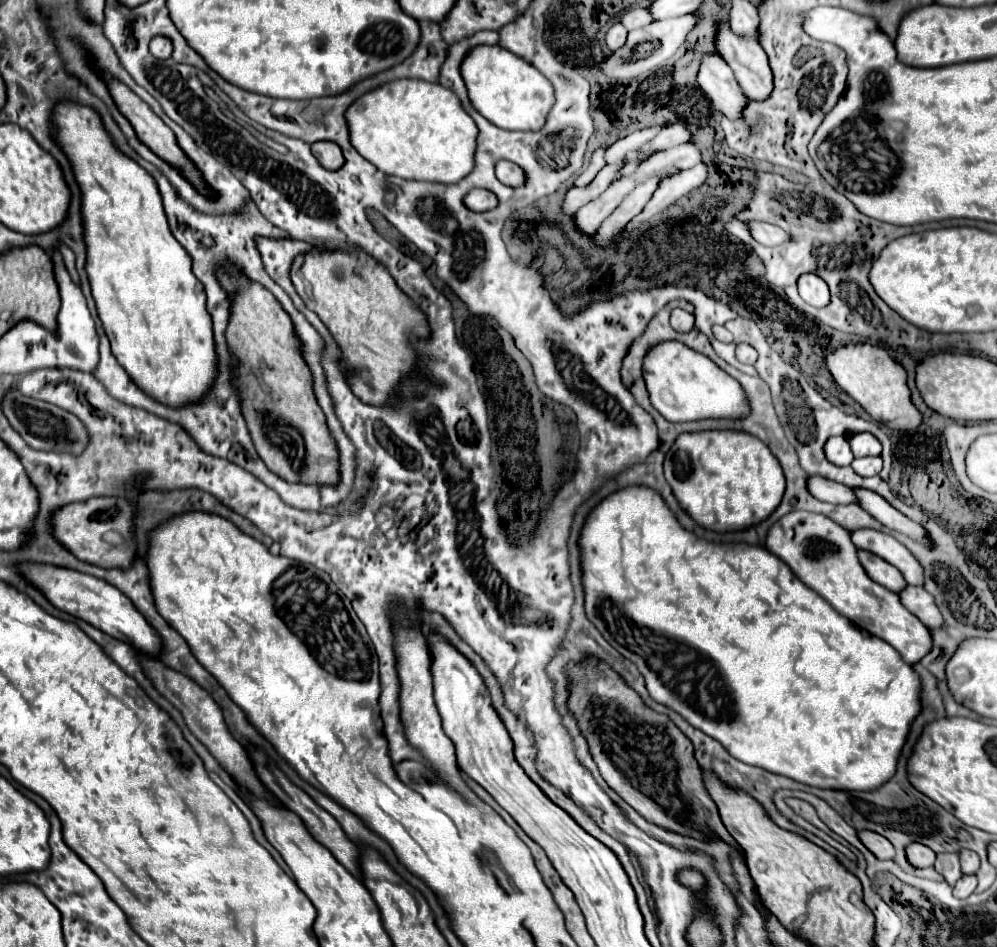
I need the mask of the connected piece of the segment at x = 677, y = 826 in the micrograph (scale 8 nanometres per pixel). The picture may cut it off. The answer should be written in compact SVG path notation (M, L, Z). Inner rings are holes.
M593 660L585 662L577 672L571 674L569 708L579 718L579 726L591 746L591 754L599 766L601 776L643 818L647 818L649 822L655 822L659 826L665 826L673 832L693 836L699 840L705 840L713 832L721 840L725 840L733 846L737 844L733 840L733 836L729 836L727 828L723 826L717 806L713 804L713 798L709 796L709 792L703 784L701 768L693 756L693 744L689 742L689 738L665 714L657 714L649 706L645 706L643 700L637 696L637 692L633 692L621 680L621 676L617 676L613 670L609 670L601 662L595 662L595 664L593 664Z

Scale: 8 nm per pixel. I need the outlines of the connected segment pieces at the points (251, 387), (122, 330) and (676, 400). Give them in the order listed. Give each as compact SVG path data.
M219 272L219 282L233 294L227 342L241 364L233 382L241 392L243 414L257 454L267 468L283 480L313 486L339 484L341 470L337 444L333 444L325 414L315 400L313 374L303 358L301 340L297 340L289 314L271 292L237 272Z
M59 104L53 114L57 140L73 162L75 180L83 192L83 222L87 242L87 274L97 304L99 318L111 340L117 362L133 376L133 382L171 408L201 402L219 376L219 356L213 340L213 320L205 308L207 296L203 284L191 270L185 248L173 238L155 180L131 158L113 148L99 114L81 104Z
M665 342L651 348L645 356L643 368L651 404L669 422L697 422L707 418L743 420L751 414L743 386L717 364L713 364L713 360L697 354L681 342Z

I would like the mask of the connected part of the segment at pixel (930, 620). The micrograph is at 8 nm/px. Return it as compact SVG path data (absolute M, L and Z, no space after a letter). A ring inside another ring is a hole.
M909 586L899 594L901 602L905 604L905 608L915 614L927 628L941 628L941 624L945 620L941 620L941 612L937 608L937 604L933 604L933 596L929 596L929 592L925 592L925 588L919 586Z

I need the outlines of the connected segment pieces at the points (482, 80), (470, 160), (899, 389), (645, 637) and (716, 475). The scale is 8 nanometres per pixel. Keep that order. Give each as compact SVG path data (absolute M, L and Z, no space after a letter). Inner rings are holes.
M477 46L461 64L461 74L469 90L471 104L481 116L505 130L537 132L545 126L549 108L553 108L553 84L537 68L501 46Z
M397 80L385 84L349 106L347 124L351 132L351 142L361 156L377 164L385 174L407 178L407 180L425 180L441 184L461 182L475 164L475 144L477 144L477 124L461 108L457 94L443 88L441 84L431 84L425 80Z
M849 344L837 348L833 354L827 356L827 368L835 378L835 382L851 398L855 398L875 422L891 430L903 430L903 432L915 430L923 424L923 414L915 408L911 400L911 390L907 386L907 372L901 364L895 364L895 360L887 354L887 350L871 344L855 344L855 346Z
M643 486L625 488L605 498L587 518L579 544L583 548L587 618L597 626L603 638L617 652L621 652L621 656L625 656L639 668L653 700L669 706L671 710L681 714L691 726L721 742L733 758L763 768L767 772L787 776L807 786L823 790L873 792L873 788L881 788L881 784L885 784L885 780L893 776L893 768L897 768L897 760L911 732L911 724L923 710L919 674L909 664L905 664L901 660L901 654L897 654L897 650L885 640L871 636L869 632L857 628L845 616L835 612L827 600L823 600L817 592L813 592L797 576L793 576L789 566L781 564L777 556L761 546L723 546L697 540L695 534L681 528L663 498L655 490Z
M745 432L681 434L665 458L665 480L679 506L701 528L713 532L741 532L767 520L785 494L777 458Z

